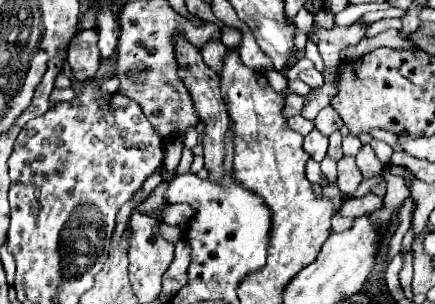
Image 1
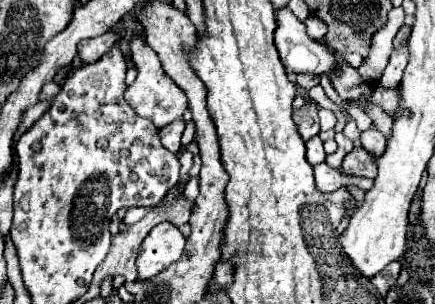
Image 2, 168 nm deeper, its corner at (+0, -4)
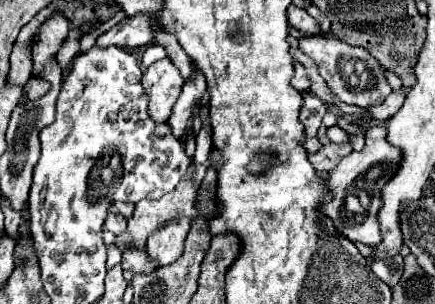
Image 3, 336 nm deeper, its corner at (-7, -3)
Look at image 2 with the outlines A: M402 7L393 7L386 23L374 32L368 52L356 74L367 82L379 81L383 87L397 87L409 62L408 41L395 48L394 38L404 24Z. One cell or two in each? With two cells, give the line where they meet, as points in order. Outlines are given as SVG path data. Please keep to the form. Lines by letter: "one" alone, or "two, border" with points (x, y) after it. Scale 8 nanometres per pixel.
A: two, border (395, 48), (389, 54), (388, 61), (379, 80)

